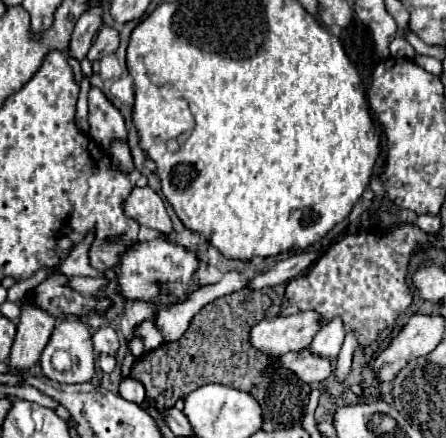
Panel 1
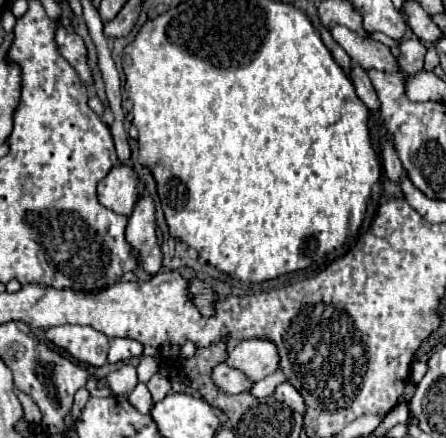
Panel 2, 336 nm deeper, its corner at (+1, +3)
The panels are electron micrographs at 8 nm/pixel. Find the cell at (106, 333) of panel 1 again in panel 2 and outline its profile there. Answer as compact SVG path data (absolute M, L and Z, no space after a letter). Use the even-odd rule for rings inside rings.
M111 338L109 340L109 362L129 360L133 356L141 356L141 352L143 352L143 344L131 338Z

